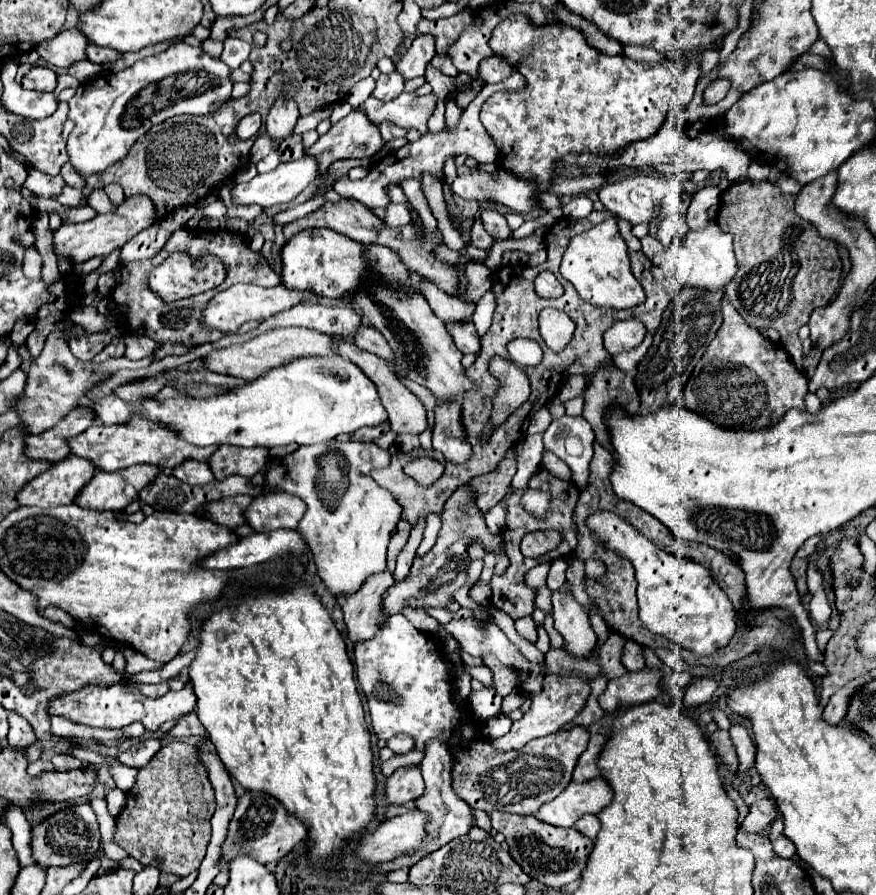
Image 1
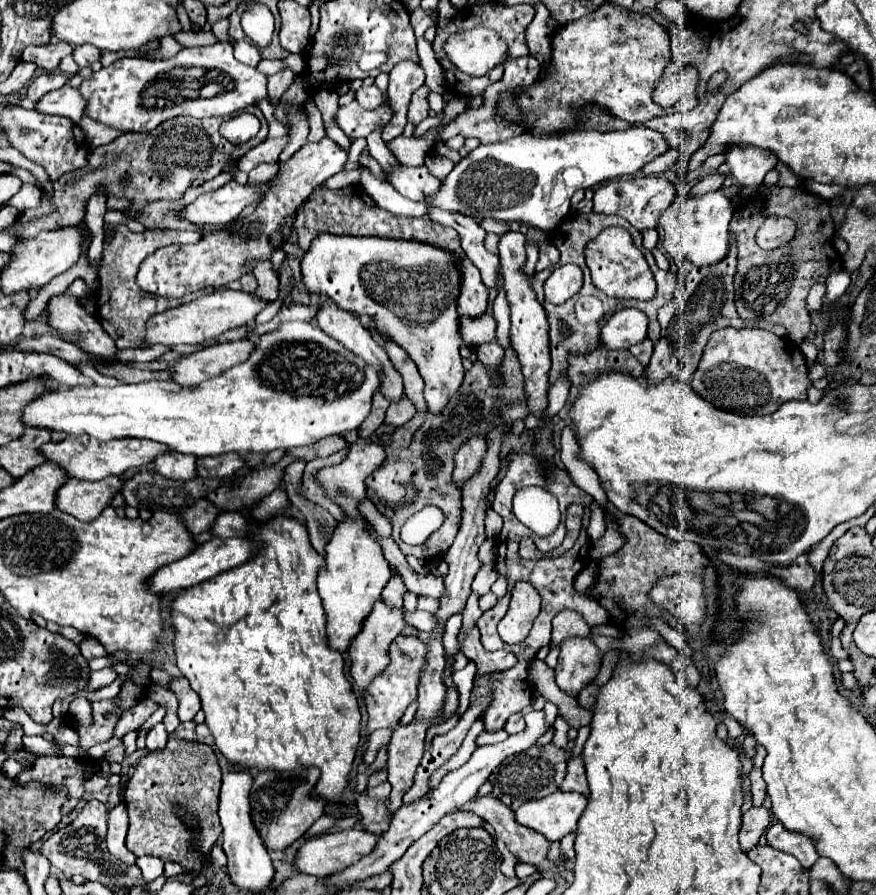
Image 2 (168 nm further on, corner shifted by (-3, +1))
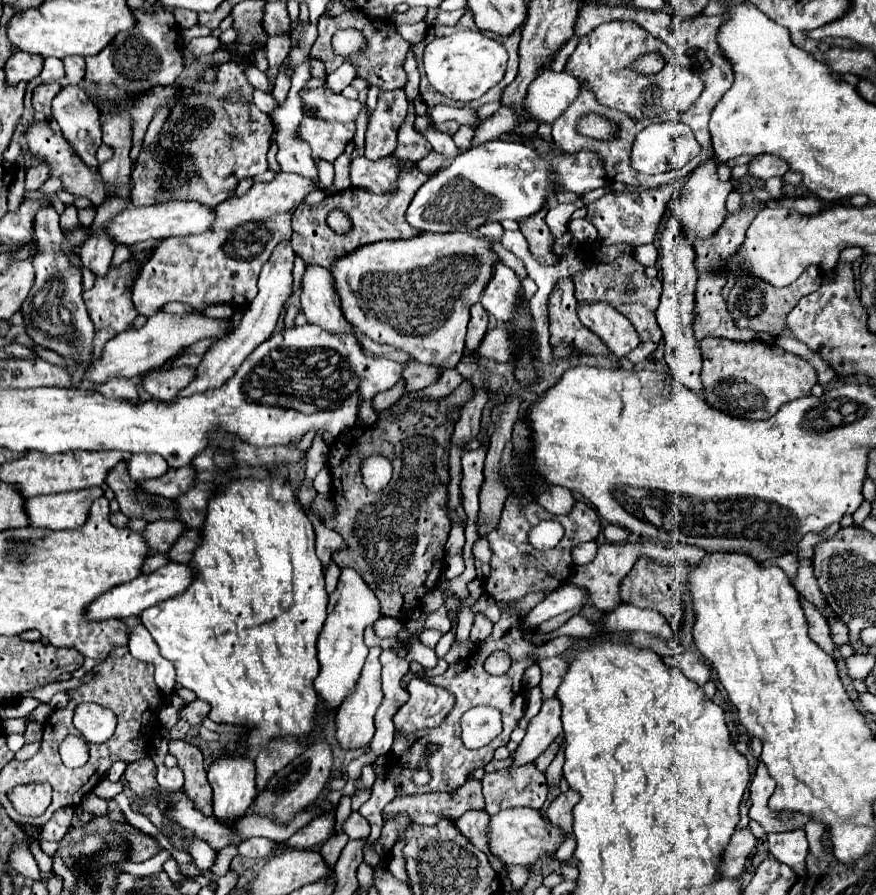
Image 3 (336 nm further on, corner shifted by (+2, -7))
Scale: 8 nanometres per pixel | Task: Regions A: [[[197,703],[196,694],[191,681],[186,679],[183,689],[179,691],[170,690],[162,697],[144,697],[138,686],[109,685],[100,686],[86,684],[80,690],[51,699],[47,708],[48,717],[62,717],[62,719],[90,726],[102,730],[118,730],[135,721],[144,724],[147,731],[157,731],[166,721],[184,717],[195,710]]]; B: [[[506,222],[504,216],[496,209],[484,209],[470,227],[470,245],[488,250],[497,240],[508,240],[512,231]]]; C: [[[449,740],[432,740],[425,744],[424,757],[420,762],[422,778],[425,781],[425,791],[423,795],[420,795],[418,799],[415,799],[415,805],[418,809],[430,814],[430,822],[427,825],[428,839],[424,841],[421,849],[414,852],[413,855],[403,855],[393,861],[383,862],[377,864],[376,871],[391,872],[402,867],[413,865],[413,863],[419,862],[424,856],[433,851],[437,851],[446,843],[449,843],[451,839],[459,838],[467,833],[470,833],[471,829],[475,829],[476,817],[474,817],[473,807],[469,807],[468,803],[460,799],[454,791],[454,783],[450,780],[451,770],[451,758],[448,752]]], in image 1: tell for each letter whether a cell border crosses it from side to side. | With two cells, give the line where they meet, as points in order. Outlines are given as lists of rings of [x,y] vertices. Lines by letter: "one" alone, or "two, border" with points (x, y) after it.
A: one
B: two, border (477, 219), (485, 229), (496, 240)
C: one

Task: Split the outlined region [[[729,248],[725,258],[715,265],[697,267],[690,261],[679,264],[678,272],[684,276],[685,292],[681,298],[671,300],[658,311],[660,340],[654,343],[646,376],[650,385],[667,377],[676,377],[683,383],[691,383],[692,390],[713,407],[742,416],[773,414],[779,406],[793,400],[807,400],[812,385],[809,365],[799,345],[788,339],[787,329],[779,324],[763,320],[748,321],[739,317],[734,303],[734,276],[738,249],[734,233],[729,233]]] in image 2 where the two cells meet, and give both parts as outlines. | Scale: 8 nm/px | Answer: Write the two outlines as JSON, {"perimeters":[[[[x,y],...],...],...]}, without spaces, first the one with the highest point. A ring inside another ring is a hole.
{"perimeters":[[[[729,233],[729,248],[725,258],[715,265],[697,267],[690,261],[679,264],[678,272],[684,276],[685,292],[681,298],[671,300],[658,311],[660,340],[654,343],[646,376],[650,385],[662,382],[667,377],[676,377],[683,383],[691,383],[692,376],[699,367],[704,348],[711,333],[724,327],[759,328],[773,332],[780,337],[788,337],[787,329],[779,324],[763,320],[748,321],[739,317],[734,303],[734,276],[736,273],[738,249],[734,233]]],[[[724,327],[711,333],[691,385],[715,408],[742,416],[763,416],[773,414],[785,402],[807,400],[812,380],[803,352],[790,339],[765,329]]]]}

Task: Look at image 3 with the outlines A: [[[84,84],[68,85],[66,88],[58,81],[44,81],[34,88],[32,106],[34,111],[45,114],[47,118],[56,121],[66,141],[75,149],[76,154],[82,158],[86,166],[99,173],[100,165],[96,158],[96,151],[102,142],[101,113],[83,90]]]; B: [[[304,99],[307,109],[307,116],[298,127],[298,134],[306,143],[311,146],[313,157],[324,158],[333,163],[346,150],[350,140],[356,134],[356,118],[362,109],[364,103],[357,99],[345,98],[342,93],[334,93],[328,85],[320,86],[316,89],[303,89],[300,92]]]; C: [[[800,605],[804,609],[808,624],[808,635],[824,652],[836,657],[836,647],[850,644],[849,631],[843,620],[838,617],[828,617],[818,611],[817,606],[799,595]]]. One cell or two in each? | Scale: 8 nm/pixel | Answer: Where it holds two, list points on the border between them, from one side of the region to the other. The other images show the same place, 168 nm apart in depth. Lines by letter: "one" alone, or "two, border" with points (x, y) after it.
A: two, border (62, 87), (50, 103), (50, 117)
B: two, border (307, 115), (312, 114), (331, 120), (354, 121)
C: two, border (828, 617), (825, 621), (830, 630), (831, 640), (836, 646)

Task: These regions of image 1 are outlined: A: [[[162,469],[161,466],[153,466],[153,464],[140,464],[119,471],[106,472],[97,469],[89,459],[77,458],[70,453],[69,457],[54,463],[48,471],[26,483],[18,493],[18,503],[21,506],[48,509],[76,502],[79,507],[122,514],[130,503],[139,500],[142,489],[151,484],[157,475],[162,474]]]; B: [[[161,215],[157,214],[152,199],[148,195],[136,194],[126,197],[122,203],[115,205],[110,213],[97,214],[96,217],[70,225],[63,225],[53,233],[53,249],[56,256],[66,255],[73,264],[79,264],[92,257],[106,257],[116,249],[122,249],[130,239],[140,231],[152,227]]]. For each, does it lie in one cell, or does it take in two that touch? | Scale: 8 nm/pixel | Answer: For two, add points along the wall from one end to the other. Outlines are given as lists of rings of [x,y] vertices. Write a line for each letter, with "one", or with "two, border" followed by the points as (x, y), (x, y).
A: two, border (97, 469), (77, 493), (74, 498), (75, 501)
B: one

